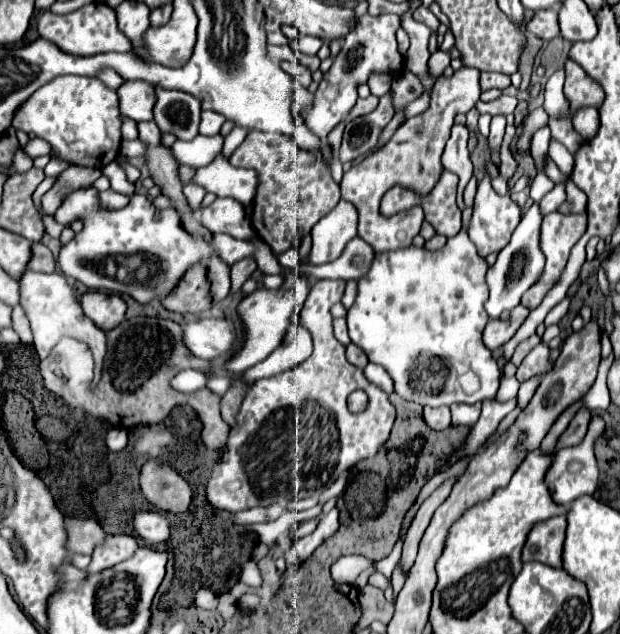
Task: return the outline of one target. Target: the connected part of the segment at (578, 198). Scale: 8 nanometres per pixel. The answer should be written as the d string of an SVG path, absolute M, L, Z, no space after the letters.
M572 180L566 182L566 188L568 188L568 204L564 204L564 208L558 208L558 210L564 212L564 214L584 212L584 208L586 208L584 192L580 192L580 188L576 188L576 184L572 184Z

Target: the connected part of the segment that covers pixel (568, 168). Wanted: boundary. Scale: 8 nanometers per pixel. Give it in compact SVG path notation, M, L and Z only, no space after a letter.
M552 140L552 144L550 144L550 158L556 162L556 166L558 166L564 174L570 174L570 172L572 172L574 156L572 156L562 144L558 144L556 140Z

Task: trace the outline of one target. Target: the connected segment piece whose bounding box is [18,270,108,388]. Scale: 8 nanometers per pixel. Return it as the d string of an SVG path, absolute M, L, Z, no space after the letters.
M28 270L28 272L24 272L24 276L18 282L20 282L20 304L26 310L26 316L30 320L30 326L34 332L34 348L36 348L38 356L46 358L50 354L50 350L58 344L58 340L62 340L64 336L84 340L94 354L96 380L94 380L94 386L90 384L90 388L96 388L98 382L102 380L102 368L104 368L104 356L108 350L108 338L106 338L106 332L100 330L84 314L84 310L80 306L80 296L76 294L76 290L68 284L68 280L62 274L40 274L40 272Z

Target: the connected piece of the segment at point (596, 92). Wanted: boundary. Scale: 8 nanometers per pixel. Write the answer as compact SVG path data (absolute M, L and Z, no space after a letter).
M566 60L566 82L564 82L564 96L568 96L568 104L570 104L570 118L576 114L576 110L594 106L600 108L600 104L604 102L604 90L602 86L592 80L584 68L580 68L580 64L576 64L574 60Z

